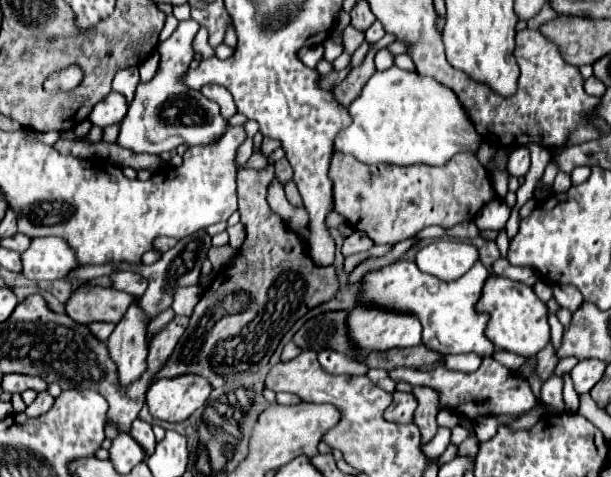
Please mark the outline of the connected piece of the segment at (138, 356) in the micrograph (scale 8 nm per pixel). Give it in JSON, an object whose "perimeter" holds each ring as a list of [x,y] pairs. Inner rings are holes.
{"perimeter":[[[134,300],[124,318],[116,324],[112,336],[108,338],[108,350],[118,366],[120,382],[124,386],[138,380],[138,376],[146,370],[148,322],[150,320],[138,306],[138,300]]]}

